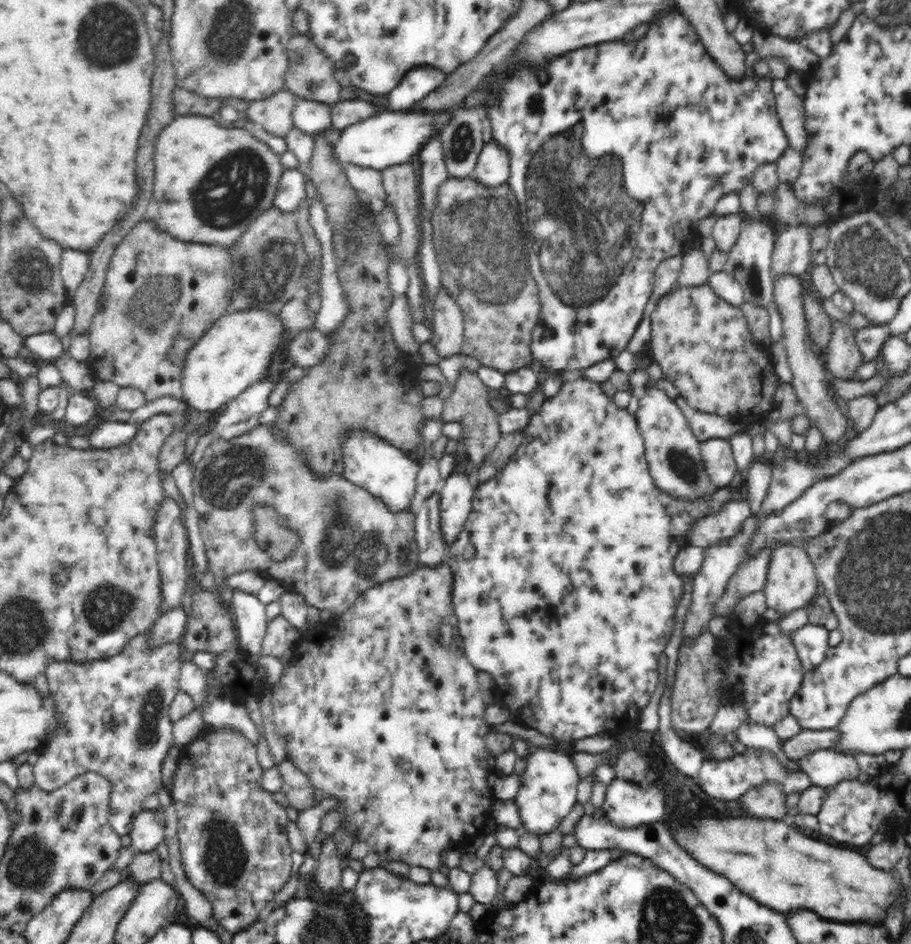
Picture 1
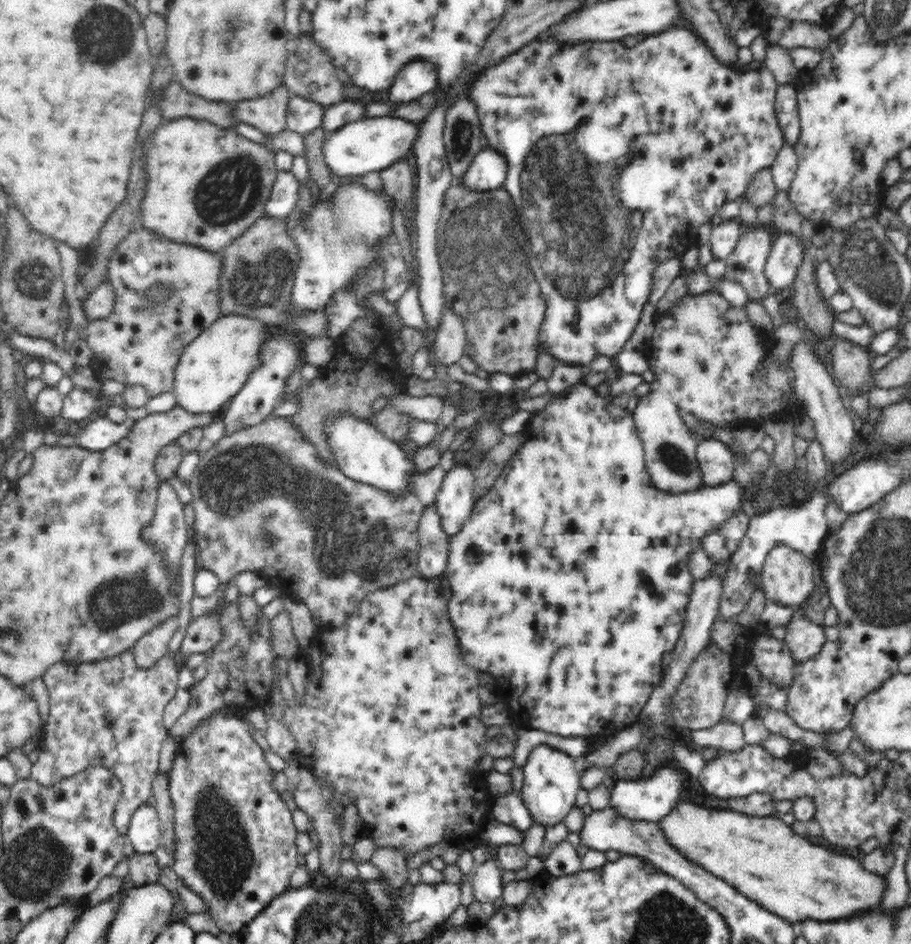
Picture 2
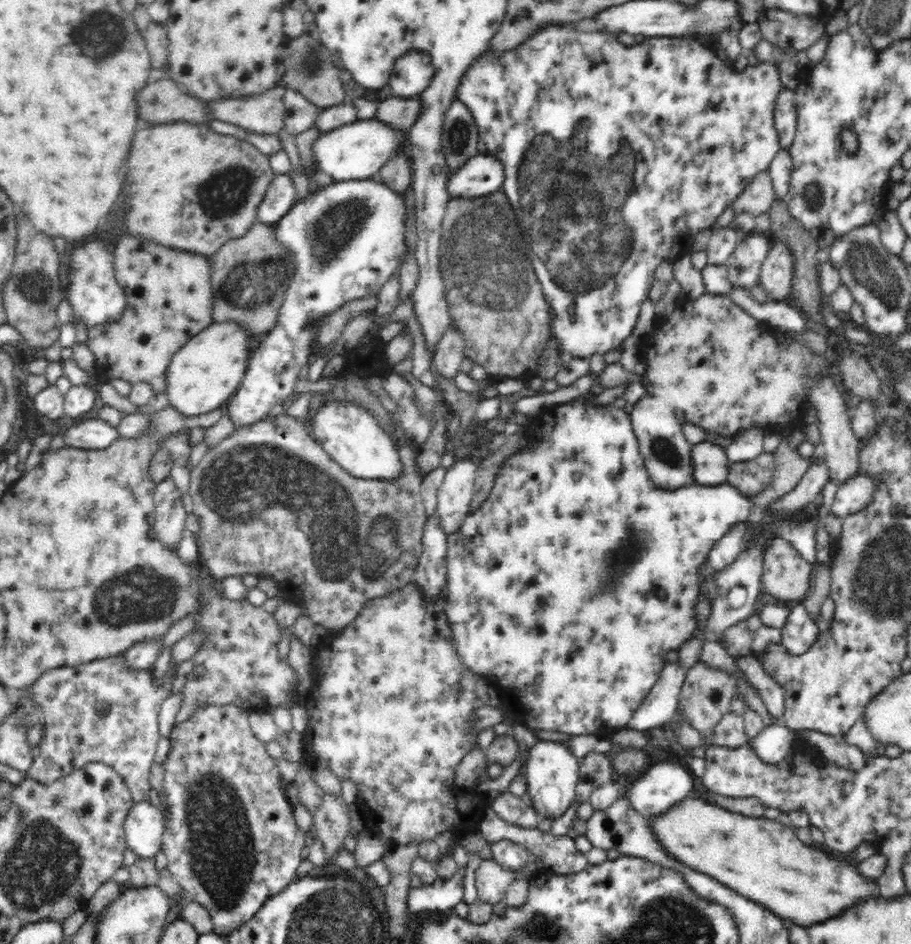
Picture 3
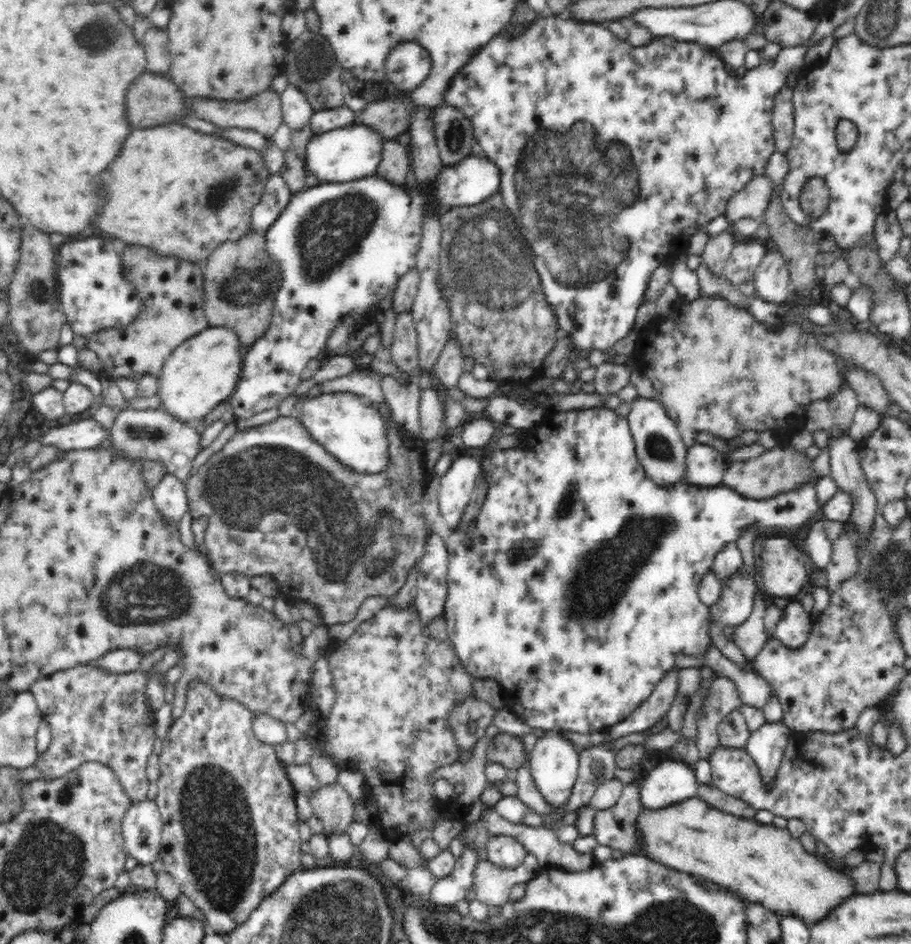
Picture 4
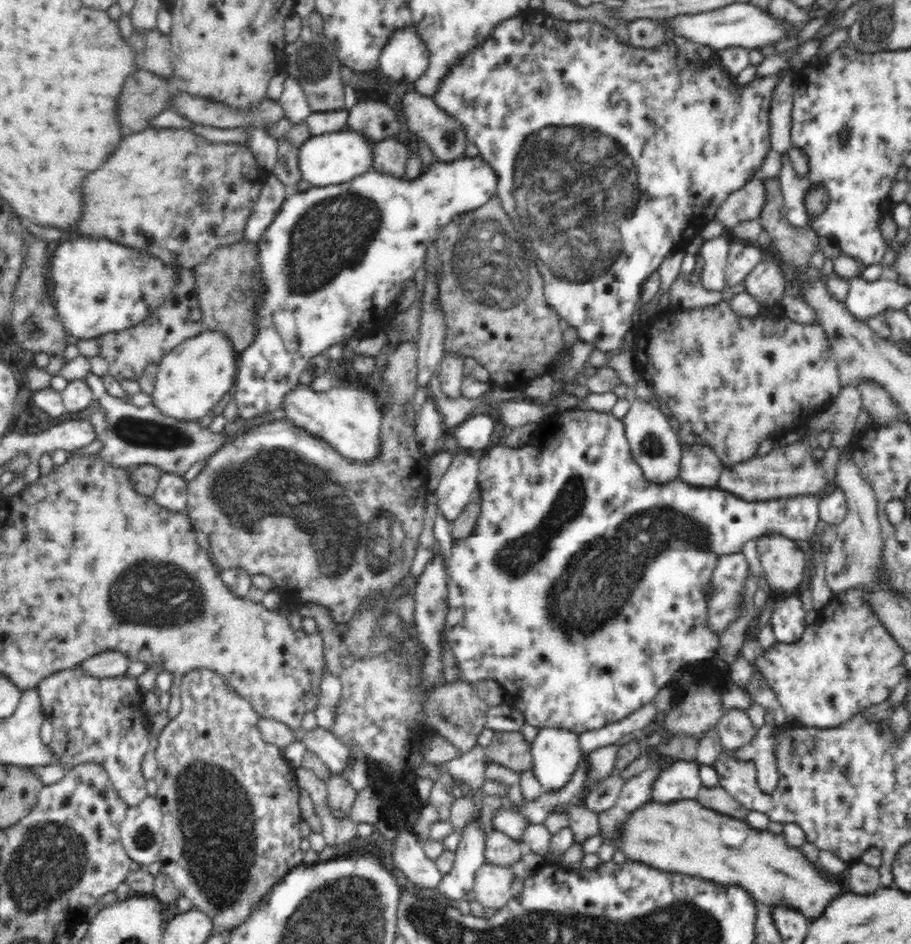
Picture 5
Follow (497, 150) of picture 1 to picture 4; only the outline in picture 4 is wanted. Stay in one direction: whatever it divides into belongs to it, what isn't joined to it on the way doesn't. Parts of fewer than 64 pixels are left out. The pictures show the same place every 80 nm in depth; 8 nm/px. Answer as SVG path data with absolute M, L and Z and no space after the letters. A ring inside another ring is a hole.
M471 155L457 162L455 165L445 166L435 180L436 186L430 190L430 196L420 194L416 188L406 192L402 186L394 186L393 182L378 177L376 174L362 177L358 180L351 180L344 184L316 185L315 187L310 187L310 190L300 191L300 194L297 192L294 193L294 198L290 200L286 208L283 209L282 214L278 217L278 220L275 220L274 224L270 225L270 228L265 234L267 252L270 252L270 256L278 262L278 266L280 266L280 270L282 270L282 280L284 280L284 282L282 282L282 286L280 286L280 290L278 290L278 294L276 294L276 302L272 302L274 313L272 314L270 328L268 328L261 337L258 337L252 346L245 350L242 372L238 384L236 385L235 392L228 398L227 404L231 406L236 420L248 420L256 414L268 410L268 408L278 408L282 400L296 390L296 387L301 382L301 372L304 370L305 366L308 365L310 360L313 360L315 357L318 358L318 354L320 354L320 350L324 348L324 344L326 344L330 332L335 329L338 322L344 317L344 314L350 314L350 312L352 312L352 314L370 314L370 316L372 316L372 314L378 313L376 304L381 302L386 297L386 294L390 294L390 290L396 289L396 284L398 284L400 276L402 276L408 268L417 266L418 240L421 239L421 228L424 226L424 220L429 214L438 214L441 216L454 207L472 207L484 202L494 193L499 192L501 175L499 168L492 160L487 159L483 155Z

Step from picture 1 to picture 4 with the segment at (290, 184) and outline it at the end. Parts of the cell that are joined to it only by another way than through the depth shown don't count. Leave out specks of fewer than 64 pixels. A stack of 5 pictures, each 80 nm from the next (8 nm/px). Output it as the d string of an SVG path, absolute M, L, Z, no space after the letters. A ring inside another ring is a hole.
M271 174L260 202L252 209L251 229L267 231L278 220L293 194L282 175Z

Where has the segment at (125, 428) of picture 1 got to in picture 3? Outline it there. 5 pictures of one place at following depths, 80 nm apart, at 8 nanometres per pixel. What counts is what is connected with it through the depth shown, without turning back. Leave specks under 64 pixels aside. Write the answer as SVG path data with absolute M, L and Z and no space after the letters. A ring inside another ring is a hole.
M94 418L69 427L63 439L68 447L102 450L108 448L118 437L118 428L110 426L102 419Z

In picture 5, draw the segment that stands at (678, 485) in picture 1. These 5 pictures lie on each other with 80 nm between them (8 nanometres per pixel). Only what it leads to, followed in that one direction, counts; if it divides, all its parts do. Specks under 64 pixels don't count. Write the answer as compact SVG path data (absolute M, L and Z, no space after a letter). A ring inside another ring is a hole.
M635 398L627 413L621 420L626 427L625 435L631 446L631 455L643 470L643 475L649 481L658 484L666 484L678 479L684 441L670 425L663 407L643 398Z

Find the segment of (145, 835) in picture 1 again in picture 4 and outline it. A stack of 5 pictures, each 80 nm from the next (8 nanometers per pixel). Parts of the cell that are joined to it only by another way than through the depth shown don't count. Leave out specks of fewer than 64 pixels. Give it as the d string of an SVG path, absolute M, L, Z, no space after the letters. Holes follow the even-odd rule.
M152 800L132 803L122 819L125 852L140 864L151 864L158 857L163 838L163 820Z

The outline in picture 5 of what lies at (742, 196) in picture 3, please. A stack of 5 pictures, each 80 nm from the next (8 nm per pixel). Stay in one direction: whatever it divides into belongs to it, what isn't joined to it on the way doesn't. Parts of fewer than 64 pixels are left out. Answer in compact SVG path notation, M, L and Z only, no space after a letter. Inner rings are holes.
M761 176L750 179L740 190L733 192L720 205L715 219L729 231L743 220L754 220L761 215L766 202L765 181Z

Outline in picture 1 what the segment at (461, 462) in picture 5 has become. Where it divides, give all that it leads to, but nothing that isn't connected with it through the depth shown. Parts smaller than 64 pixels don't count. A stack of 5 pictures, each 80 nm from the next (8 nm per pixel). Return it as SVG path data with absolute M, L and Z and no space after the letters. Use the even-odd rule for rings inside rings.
M451 473L443 481L440 495L440 530L444 541L452 544L462 532L465 520L472 510L474 487L464 474Z

